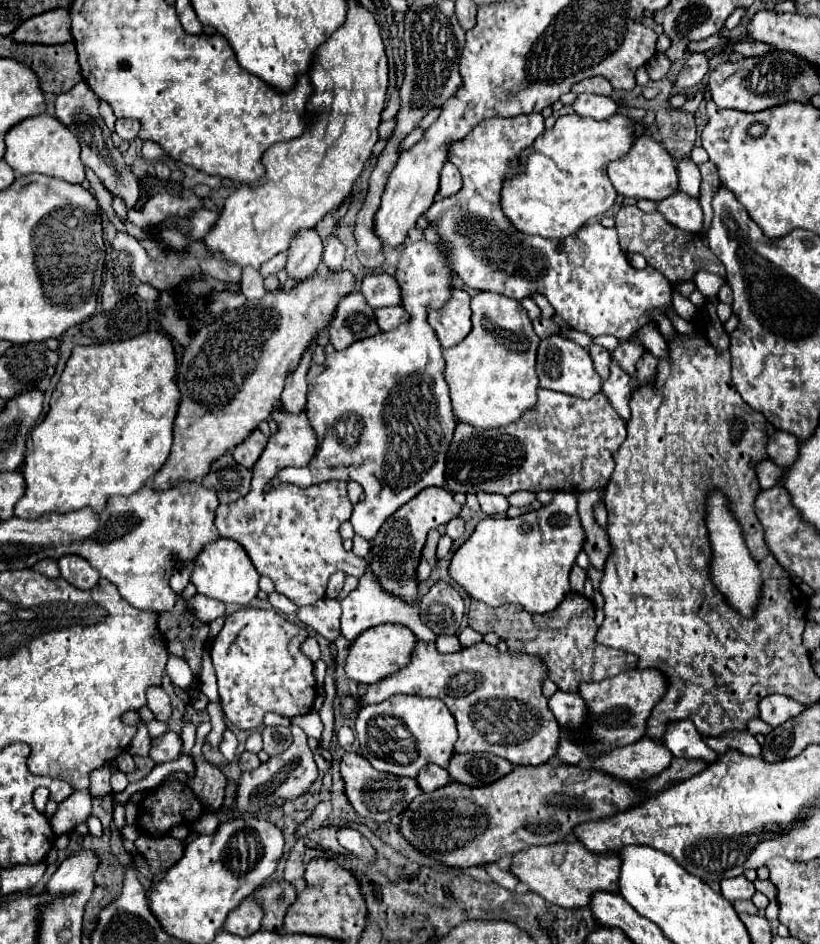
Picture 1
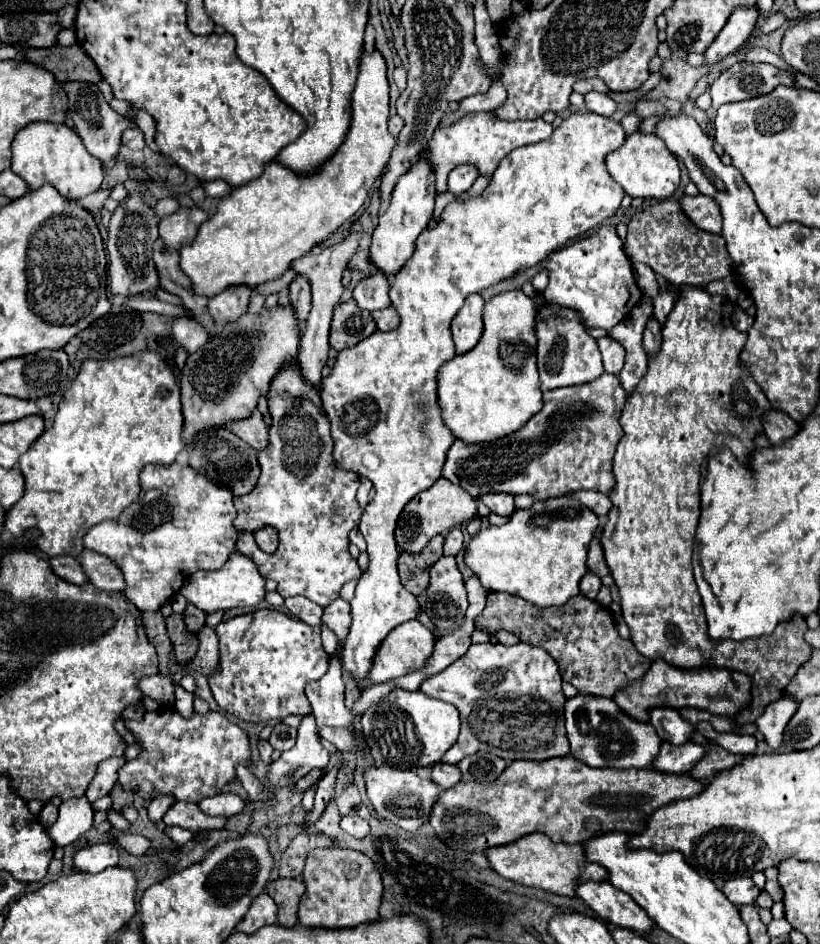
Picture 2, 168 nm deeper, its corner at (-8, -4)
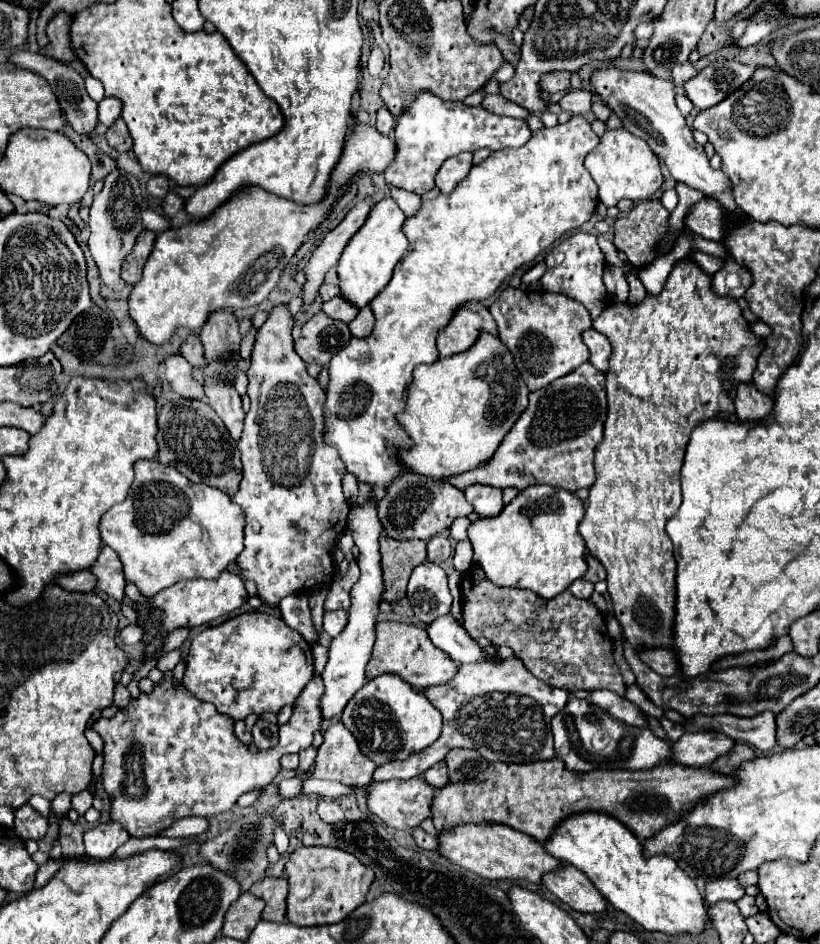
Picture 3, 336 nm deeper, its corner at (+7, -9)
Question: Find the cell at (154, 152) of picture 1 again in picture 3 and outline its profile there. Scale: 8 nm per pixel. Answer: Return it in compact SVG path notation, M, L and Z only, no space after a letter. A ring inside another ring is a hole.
M104 98L98 104L98 118L104 126L112 126L116 118L120 118L120 114L122 114L122 106L118 98Z

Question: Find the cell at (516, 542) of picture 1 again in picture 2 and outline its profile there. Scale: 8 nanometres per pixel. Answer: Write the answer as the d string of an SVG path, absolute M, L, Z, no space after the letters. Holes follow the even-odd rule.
M569 495L537 501L531 509L517 509L505 525L481 529L465 549L465 565L475 577L479 577L487 593L511 593L539 607L559 607L579 595L579 579L587 573L589 541L593 539L597 527L599 517Z

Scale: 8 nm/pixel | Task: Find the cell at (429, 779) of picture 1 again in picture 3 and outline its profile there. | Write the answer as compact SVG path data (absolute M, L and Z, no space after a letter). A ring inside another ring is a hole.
M438 762L436 766L432 766L430 770L424 772L424 778L428 784L432 784L434 788L442 788L448 782L448 768L446 762Z

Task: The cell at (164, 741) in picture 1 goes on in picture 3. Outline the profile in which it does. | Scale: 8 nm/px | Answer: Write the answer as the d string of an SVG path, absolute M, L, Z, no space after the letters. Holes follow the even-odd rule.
M164 672L164 680L156 684L150 694L140 694L138 698L130 700L128 708L118 710L114 718L100 718L92 726L104 740L102 786L110 796L110 818L122 824L132 838L148 838L158 836L180 818L220 814L230 810L244 792L264 790L280 772L280 758L284 754L300 752L312 744L312 734L320 730L322 722L318 710L322 692L322 678L314 674L314 678L296 698L294 714L280 730L280 742L268 750L250 752L248 746L234 736L234 720L230 720L226 714L218 714L212 704L198 700L188 692L186 686L176 684L172 672Z

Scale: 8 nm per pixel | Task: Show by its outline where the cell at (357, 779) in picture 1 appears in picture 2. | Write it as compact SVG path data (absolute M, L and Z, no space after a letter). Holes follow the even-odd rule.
M387 765L365 767L363 779L367 785L367 797L377 815L405 831L417 831L429 819L429 811L439 795L439 787L431 779L419 777L415 771L401 771Z

